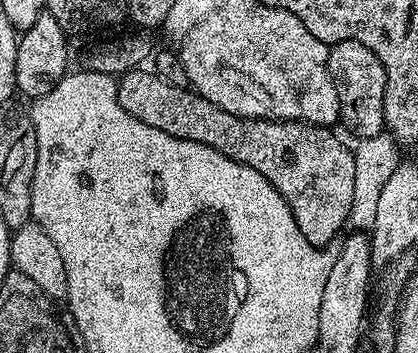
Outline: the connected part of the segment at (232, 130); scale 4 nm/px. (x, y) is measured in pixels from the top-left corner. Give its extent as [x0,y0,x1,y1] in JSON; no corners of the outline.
[118,71,358,246]

